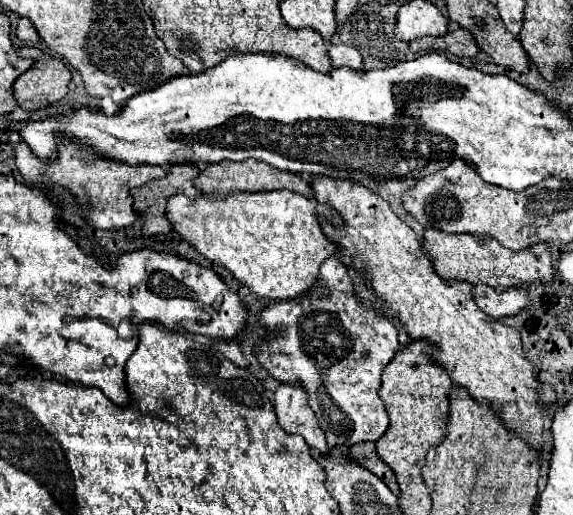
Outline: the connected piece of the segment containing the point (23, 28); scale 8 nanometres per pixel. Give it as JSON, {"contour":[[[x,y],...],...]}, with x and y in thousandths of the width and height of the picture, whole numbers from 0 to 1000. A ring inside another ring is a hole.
{"contour":[[[33,35],[33,43],[30,43],[30,74],[44,78],[47,85],[61,85],[61,82],[72,78],[65,58],[58,54],[58,47],[47,35]]]}

